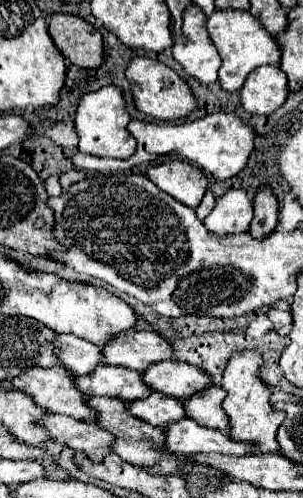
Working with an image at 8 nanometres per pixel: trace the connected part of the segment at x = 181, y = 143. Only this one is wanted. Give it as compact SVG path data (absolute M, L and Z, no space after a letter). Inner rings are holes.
M215 112L205 118L185 122L185 124L155 124L155 122L143 122L143 120L131 120L129 122L129 132L137 138L137 152L127 158L127 160L113 160L113 158L97 158L91 154L77 152L73 156L73 164L79 170L95 170L95 172L119 172L119 170L129 170L139 164L157 164L163 160L173 160L173 158L183 158L205 172L213 174L217 180L229 180L237 176L245 164L249 154L253 152L253 140L255 140L255 130L251 124L247 124L243 118L235 114L225 114L225 112Z

